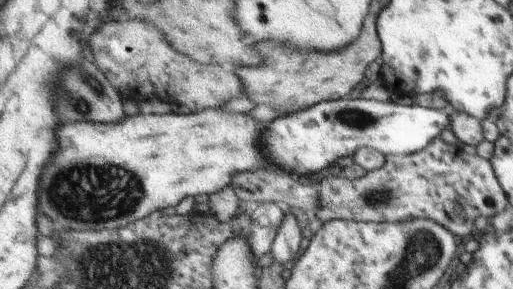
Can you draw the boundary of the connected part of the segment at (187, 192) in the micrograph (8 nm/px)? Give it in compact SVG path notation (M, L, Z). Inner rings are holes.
M208 108L191 114L142 114L132 113L126 115L123 120L113 124L103 124L91 121L66 123L60 127L60 143L62 149L58 157L48 165L42 177L40 185L40 211L48 215L50 219L56 221L56 225L64 228L78 227L81 229L92 230L111 230L122 226L127 226L136 220L141 220L146 216L152 215L165 207L175 207L186 197L196 197L196 195L210 195L219 192L222 188L228 187L231 183L232 176L235 173L245 172L248 170L257 170L270 168L269 162L265 157L265 149L259 148L259 141L263 140L263 133L267 130L267 125L258 123L248 113L227 113L218 111L216 108Z

